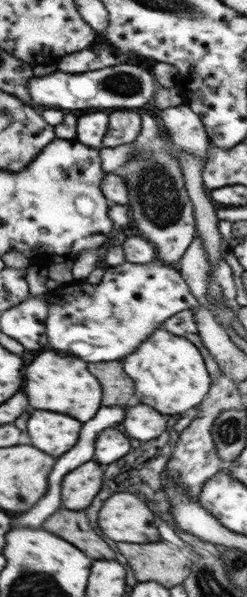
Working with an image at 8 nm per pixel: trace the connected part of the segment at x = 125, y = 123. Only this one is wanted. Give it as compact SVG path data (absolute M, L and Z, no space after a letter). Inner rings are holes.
M117 110L108 115L108 129L103 138L103 148L119 147L137 139L142 129L141 115L131 110Z

